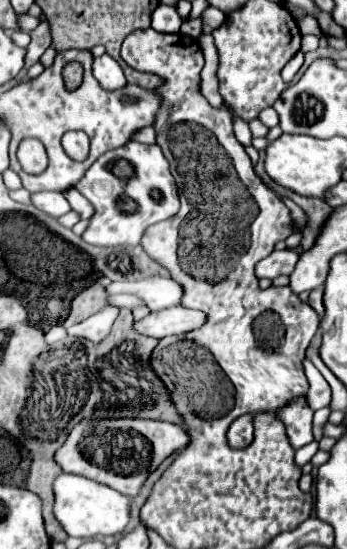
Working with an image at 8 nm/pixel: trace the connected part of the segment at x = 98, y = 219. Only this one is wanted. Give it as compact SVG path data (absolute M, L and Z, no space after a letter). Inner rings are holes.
M129 143L119 149L111 149L103 153L83 175L83 179L75 185L75 189L85 195L93 207L95 215L89 221L87 231L83 233L83 239L97 247L117 247L117 245L139 245L145 229L153 223L165 221L179 211L179 191L175 185L175 179L169 171L169 163L165 161L165 155L159 145L143 145L143 143ZM117 159L127 159L133 167L133 177L119 179L109 171L109 165ZM153 191L157 191L157 201L153 197ZM119 197L129 197L137 203L137 211L133 215L119 211L117 201Z

